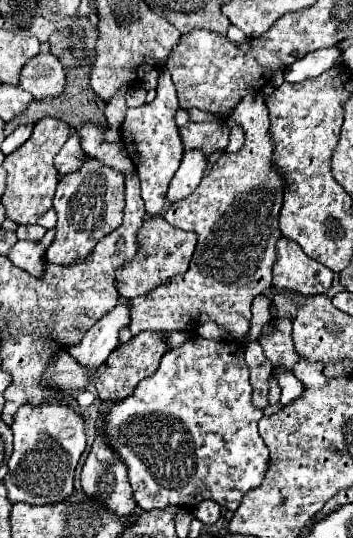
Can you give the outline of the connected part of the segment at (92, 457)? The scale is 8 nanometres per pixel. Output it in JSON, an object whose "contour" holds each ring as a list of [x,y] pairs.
{"contour":[[[99,433],[95,437],[95,443],[83,463],[81,469],[81,487],[83,491],[97,499],[99,503],[103,503],[105,507],[109,507],[111,511],[119,513],[119,515],[133,515],[137,509],[137,503],[133,499],[133,491],[127,479],[127,465],[119,459],[119,455],[115,455],[115,451],[111,449],[111,445],[107,443],[107,437],[103,433]]]}

